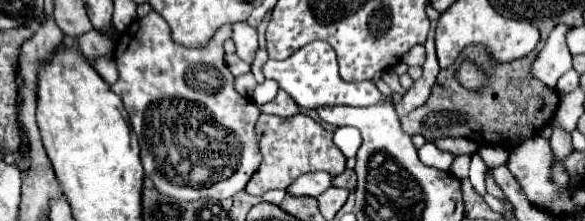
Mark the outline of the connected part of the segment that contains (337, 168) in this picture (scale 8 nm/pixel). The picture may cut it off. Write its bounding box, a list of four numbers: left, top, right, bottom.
[246,113,346,195]

